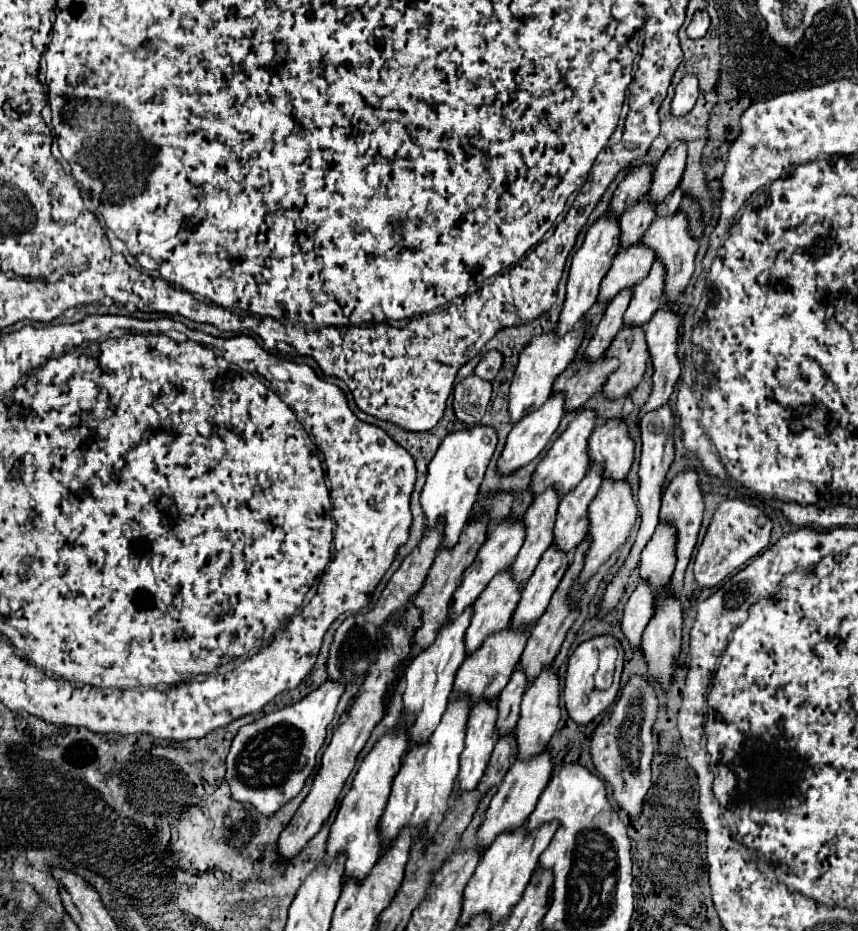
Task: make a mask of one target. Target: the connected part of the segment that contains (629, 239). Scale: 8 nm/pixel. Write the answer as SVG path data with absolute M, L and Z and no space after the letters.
M643 198L635 206L631 206L619 218L619 226L621 226L619 248L625 250L625 248L637 244L641 240L641 236L645 234L645 230L649 228L649 224L653 222L653 218L655 218L655 208L647 202L647 198Z

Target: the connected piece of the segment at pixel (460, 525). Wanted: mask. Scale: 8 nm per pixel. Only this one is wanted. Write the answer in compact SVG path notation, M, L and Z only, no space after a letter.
M475 426L471 430L451 432L443 438L435 458L427 470L427 482L421 492L421 508L427 520L427 528L437 528L443 518L443 544L441 548L453 548L465 528L469 512L477 500L479 484L485 476L487 464L493 456L497 434L489 426Z

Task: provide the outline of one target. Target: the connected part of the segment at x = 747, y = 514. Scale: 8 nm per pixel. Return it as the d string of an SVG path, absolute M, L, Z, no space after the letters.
M741 500L721 502L715 510L707 534L695 556L695 580L701 588L719 586L729 574L759 554L771 538L771 520L759 508L747 506Z

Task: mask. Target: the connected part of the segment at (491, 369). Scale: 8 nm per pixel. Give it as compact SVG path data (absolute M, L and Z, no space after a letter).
M491 350L481 358L481 362L475 368L475 374L487 382L493 382L493 378L501 370L501 364L503 364L503 356L497 350Z

